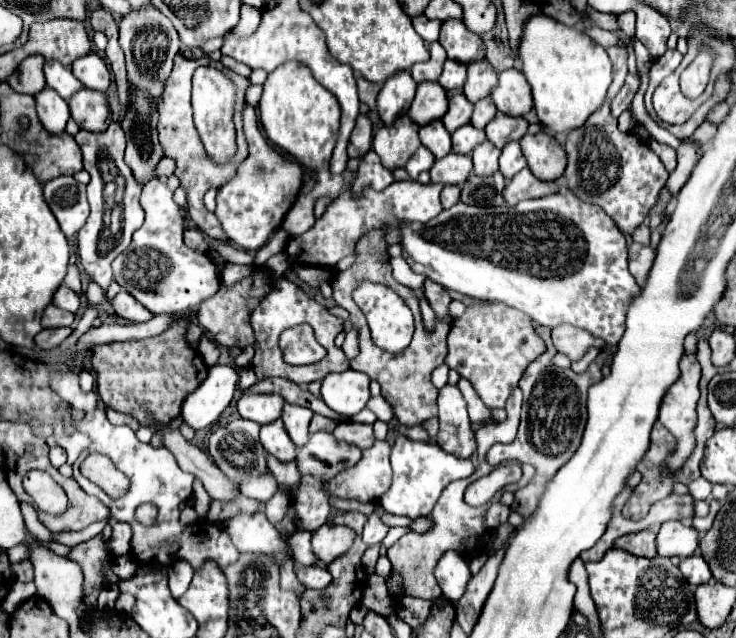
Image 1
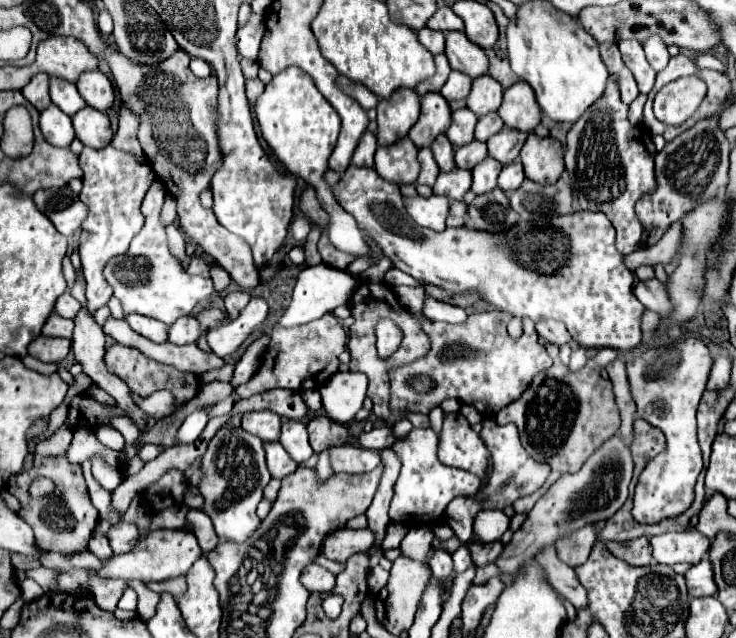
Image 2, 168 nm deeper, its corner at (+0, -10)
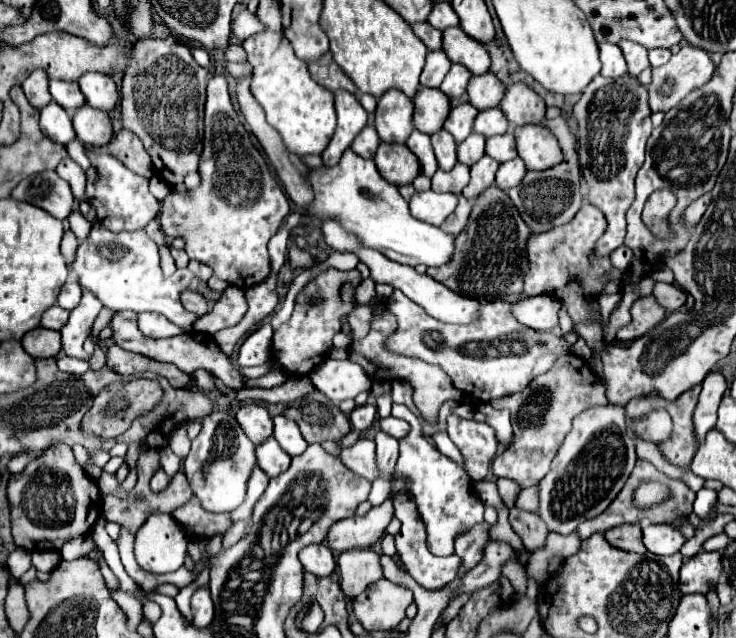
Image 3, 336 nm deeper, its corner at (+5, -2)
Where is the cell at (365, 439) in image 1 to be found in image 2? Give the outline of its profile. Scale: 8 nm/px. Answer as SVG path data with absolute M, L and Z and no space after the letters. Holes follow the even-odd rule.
M382 425L382 427L374 427L370 433L362 433L358 441L360 441L360 445L362 445L364 449L382 451L382 449L386 449L386 447L392 447L398 439L394 437L392 427Z

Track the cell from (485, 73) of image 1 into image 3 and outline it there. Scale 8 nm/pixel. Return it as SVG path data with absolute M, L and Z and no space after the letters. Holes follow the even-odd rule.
M491 71L483 75L473 75L467 85L469 103L479 111L499 105L499 101L503 99L503 93L505 93L505 85Z

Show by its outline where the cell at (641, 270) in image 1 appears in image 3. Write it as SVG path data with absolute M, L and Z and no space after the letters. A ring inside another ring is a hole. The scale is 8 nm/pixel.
M655 283L651 295L653 295L655 301L657 301L663 309L667 309L669 313L673 313L673 311L677 311L679 307L683 307L683 303L685 303L685 299L687 299L687 295L685 295L683 289L679 289L677 285L669 285L669 283Z

